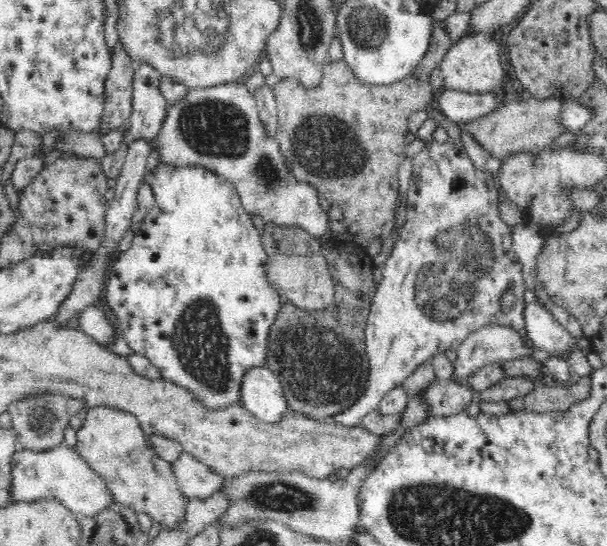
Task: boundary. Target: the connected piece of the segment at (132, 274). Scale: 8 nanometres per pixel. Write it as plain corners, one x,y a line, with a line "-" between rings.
154,154
145,181
151,186
154,205
144,221
135,227
131,248
118,252
112,262
111,274
108,275
105,283
106,302
118,317
118,324
122,325
123,335
133,348
134,353
148,357
151,363
160,369
160,373
166,381
186,386
186,389
190,389
191,393
198,394
198,397
201,397
202,401
205,401
206,405
209,405
213,410
220,409
220,406
238,403
239,383
243,377
243,371
251,365
266,365
267,333
269,333
271,323
283,303
282,295
268,283
266,277
267,252
264,250
262,232
255,227
251,215
243,207
239,194
230,180
223,177
222,174
215,173
214,170
207,169
205,165
199,165
198,162
166,161
165,157
160,157
160,155
156,157

